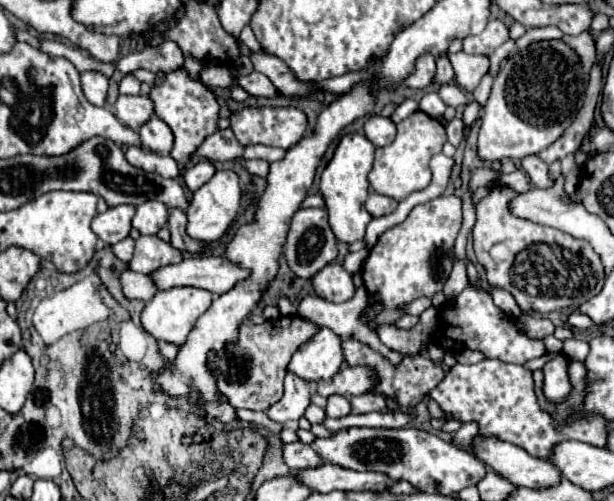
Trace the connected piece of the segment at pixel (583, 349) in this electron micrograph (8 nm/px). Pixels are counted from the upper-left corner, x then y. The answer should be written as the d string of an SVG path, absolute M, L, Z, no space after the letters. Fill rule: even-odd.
M565 339L563 341L563 351L571 361L583 361L589 353L589 345L585 341L577 341L577 339Z

